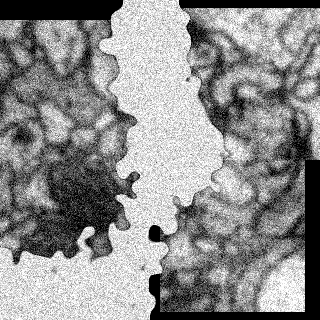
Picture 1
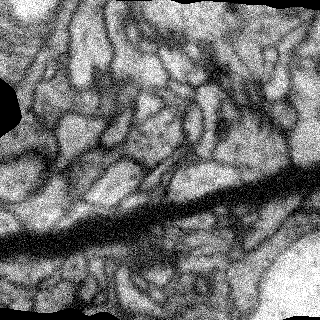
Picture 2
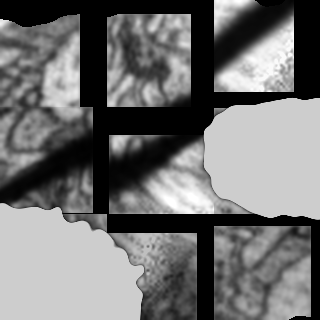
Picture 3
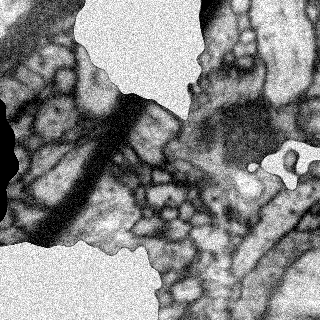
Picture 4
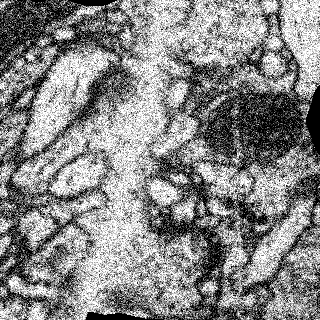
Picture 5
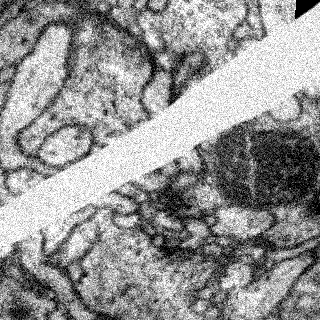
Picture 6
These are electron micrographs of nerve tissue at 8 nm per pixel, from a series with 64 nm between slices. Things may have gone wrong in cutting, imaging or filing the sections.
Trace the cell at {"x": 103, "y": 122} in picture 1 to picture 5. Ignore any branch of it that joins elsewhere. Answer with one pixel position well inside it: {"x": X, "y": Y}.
{"x": 178, "y": 69}

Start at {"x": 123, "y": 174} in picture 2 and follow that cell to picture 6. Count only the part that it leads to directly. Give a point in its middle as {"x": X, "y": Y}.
{"x": 68, "y": 146}

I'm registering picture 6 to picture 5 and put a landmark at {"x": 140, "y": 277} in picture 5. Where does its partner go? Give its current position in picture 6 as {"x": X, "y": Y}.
{"x": 144, "y": 300}

